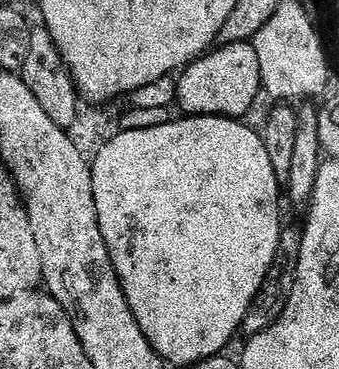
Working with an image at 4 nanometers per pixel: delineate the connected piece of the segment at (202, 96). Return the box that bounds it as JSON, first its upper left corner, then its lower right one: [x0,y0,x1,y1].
[176,42,262,118]

